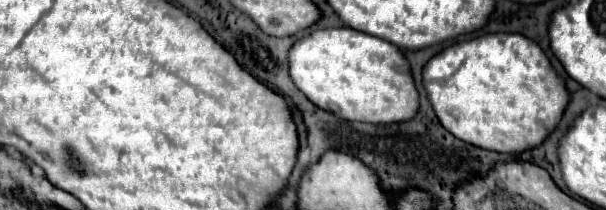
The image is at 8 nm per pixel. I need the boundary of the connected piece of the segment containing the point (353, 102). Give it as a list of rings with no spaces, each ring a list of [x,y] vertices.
[[[326,27],[294,41],[288,49],[288,73],[294,85],[320,109],[332,111],[340,119],[366,123],[394,123],[414,117],[418,111],[418,91],[404,55],[388,41],[348,27]]]

